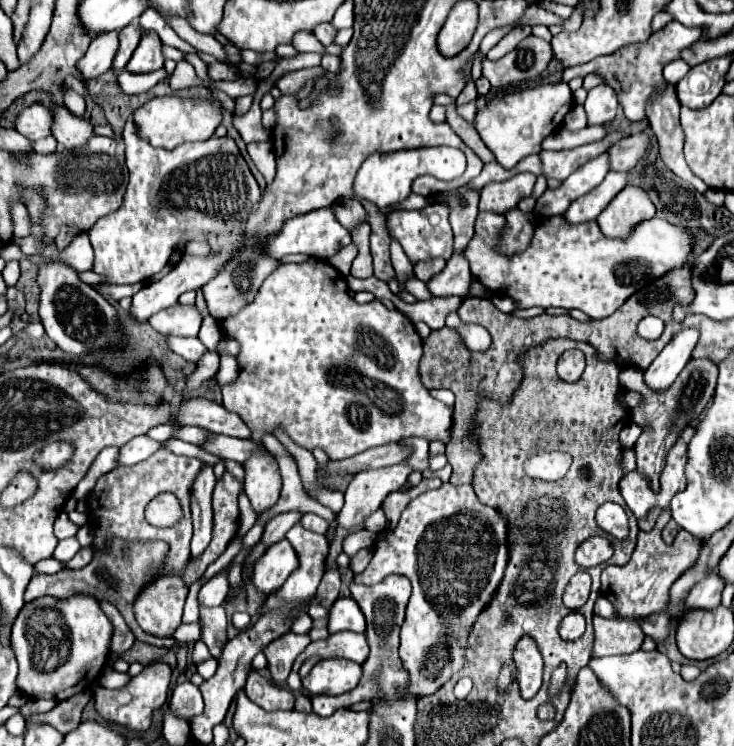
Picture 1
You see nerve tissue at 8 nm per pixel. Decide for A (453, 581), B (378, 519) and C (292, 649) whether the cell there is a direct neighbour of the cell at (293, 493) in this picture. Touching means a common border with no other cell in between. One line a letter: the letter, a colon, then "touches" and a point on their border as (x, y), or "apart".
A: apart
B: apart
C: apart

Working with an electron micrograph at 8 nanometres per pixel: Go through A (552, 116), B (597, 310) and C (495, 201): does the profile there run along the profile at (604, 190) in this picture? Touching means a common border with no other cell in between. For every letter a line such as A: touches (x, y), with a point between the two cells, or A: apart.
A: apart
B: touches (576, 222)
C: apart

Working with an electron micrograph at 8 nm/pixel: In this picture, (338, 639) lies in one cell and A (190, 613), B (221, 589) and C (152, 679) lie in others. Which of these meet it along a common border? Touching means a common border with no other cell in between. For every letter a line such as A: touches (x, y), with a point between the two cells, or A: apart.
A: apart
B: apart
C: apart

